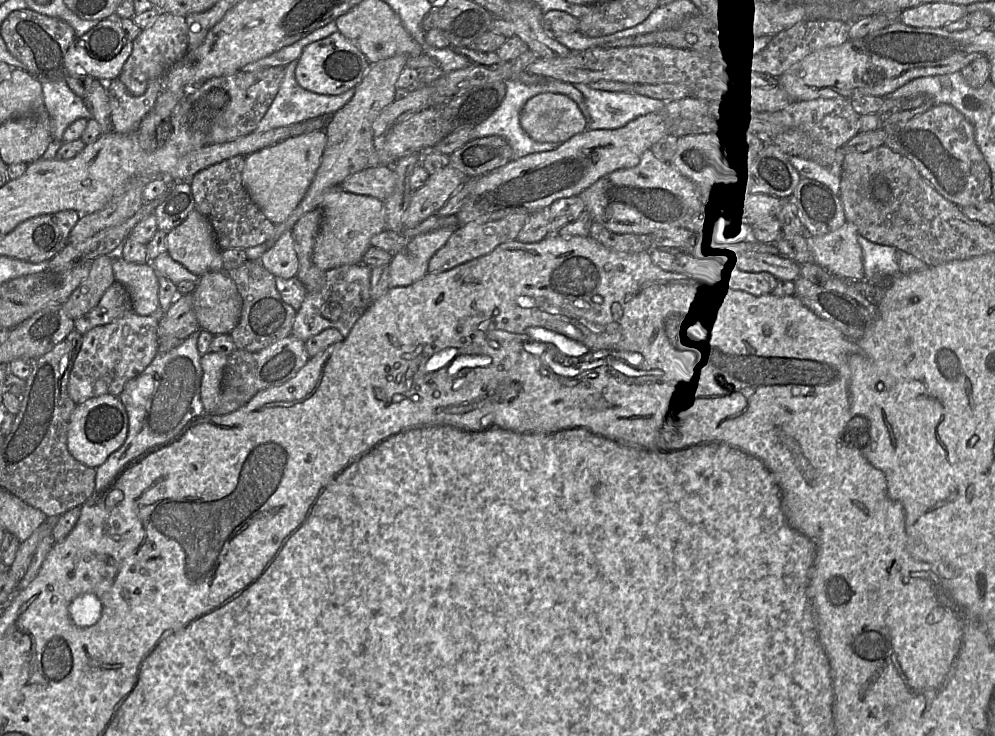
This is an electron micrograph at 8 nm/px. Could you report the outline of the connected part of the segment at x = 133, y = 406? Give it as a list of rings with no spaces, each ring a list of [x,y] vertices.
[[[200,331],[192,333],[178,346],[167,351],[158,352],[151,363],[136,378],[130,380],[124,386],[118,396],[123,403],[128,415],[128,432],[123,445],[113,452],[107,460],[96,469],[95,493],[106,490],[119,473],[131,462],[138,460],[148,449],[162,444],[174,438],[192,419],[205,413],[200,396],[202,368],[200,364],[201,354],[197,349],[197,340]]]

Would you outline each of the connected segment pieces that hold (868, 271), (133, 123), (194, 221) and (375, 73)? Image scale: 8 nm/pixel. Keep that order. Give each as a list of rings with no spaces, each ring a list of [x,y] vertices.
[[[860,234],[858,240],[862,249],[865,279],[882,281],[901,273],[897,248],[871,242]]]
[[[163,76],[151,81],[146,89],[146,92],[140,96],[131,95],[119,78],[107,81],[105,82],[105,85],[110,102],[113,131],[120,134],[128,134],[138,130],[143,118],[154,107],[158,95],[163,88]]]
[[[195,209],[182,224],[167,234],[167,253],[198,276],[223,270],[222,250],[217,245],[213,226],[206,216]]]
[[[399,54],[371,64],[360,83],[355,87],[355,93],[351,100],[328,119],[323,130],[327,138],[326,147],[315,177],[292,214],[283,223],[275,225],[270,244],[274,243],[285,231],[292,231],[303,215],[319,209],[321,196],[326,190],[334,186],[340,186],[352,174],[378,164],[372,124],[380,112],[398,96],[396,82],[406,67],[408,58],[409,56],[406,54]]]

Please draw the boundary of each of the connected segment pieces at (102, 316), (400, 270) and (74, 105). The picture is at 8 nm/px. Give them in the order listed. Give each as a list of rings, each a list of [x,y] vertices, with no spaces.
[[[115,281],[92,310],[74,319],[75,330],[84,335],[97,326],[106,325],[121,318],[132,309],[132,300],[128,290]]]
[[[455,225],[412,237],[406,249],[392,257],[389,264],[389,288],[408,286],[423,278],[428,273],[432,256],[459,227]]]
[[[65,79],[40,83],[54,141],[62,141],[65,130],[77,119],[92,118],[83,99],[68,87]]]

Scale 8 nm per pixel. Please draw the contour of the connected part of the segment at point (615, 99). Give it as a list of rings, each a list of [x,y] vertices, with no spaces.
[[[586,84],[575,88],[585,99],[589,113],[586,130],[617,129],[631,120],[652,112],[660,112],[665,105],[658,100],[636,94],[591,89]]]

